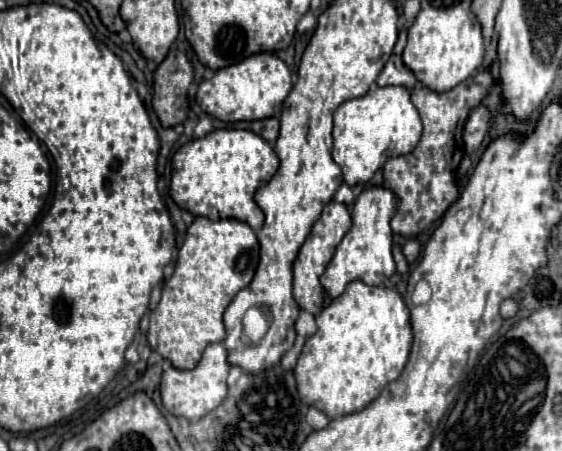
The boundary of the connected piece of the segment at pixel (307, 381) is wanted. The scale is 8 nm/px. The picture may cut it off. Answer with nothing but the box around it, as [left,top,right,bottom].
[294,281,412,419]

